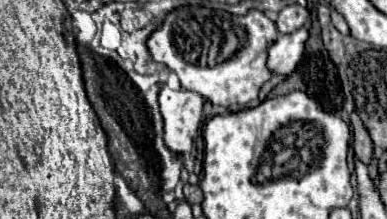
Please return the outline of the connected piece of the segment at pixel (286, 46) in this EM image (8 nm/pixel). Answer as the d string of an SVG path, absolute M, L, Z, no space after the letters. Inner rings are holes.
M306 27L289 35L279 35L269 49L269 69L277 75L289 75L301 61L308 37L309 31Z

